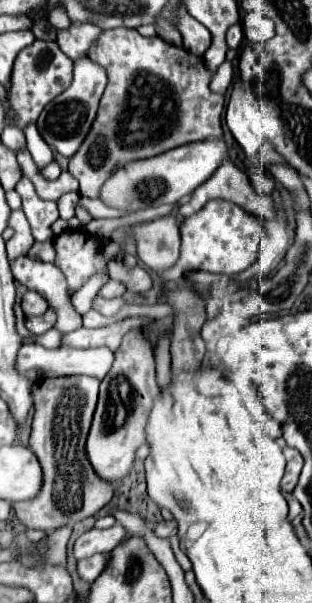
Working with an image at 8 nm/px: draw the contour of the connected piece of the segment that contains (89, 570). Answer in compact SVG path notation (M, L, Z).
M95 554L95 556L91 556L91 558L79 560L79 562L77 562L79 576L81 576L87 584L95 582L95 580L97 580L97 576L103 572L105 564L107 564L107 560L105 560L105 558L107 558L107 554Z

